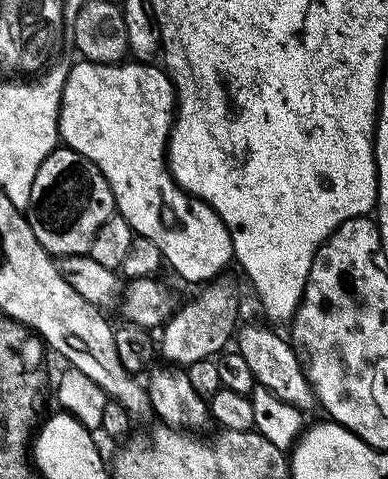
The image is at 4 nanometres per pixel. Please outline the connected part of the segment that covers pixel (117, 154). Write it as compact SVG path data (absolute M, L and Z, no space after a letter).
M132 59L126 60L120 64L100 65L97 62L78 60L78 65L70 64L66 75L66 83L62 91L61 112L58 115L58 131L60 140L64 142L68 148L73 149L79 155L86 157L91 163L95 163L95 167L99 167L99 171L107 179L107 183L113 192L113 204L116 212L123 219L127 219L127 223L131 223L134 234L138 237L146 237L151 240L161 252L162 262L166 266L170 265L179 276L185 281L201 281L200 283L209 283L214 279L222 276L221 272L228 267L229 261L234 260L233 244L231 243L231 235L227 231L227 227L223 223L223 219L219 219L219 215L205 201L199 200L197 197L191 197L185 190L177 186L173 176L169 173L167 164L167 146L169 143L169 132L173 127L173 119L175 116L175 90L173 81L169 78L168 72L160 64L157 63L138 63Z

